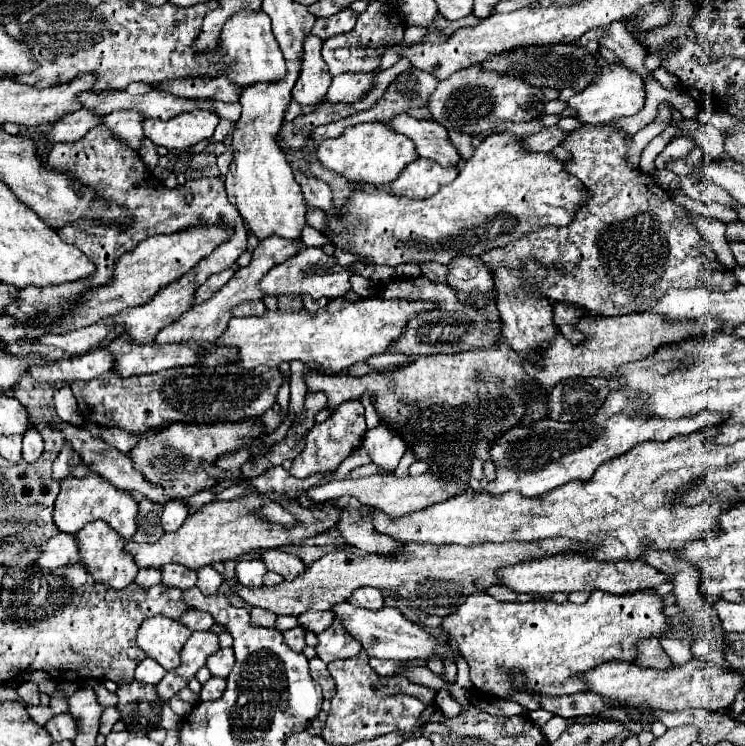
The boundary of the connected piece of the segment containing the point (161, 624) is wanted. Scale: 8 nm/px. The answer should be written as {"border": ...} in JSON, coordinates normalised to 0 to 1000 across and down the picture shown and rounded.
{"border":[[[213,823],[189,836],[184,863],[200,882],[213,887],[221,898],[232,898],[238,895],[240,874],[246,863],[254,858],[254,853],[254,842],[243,839],[238,831]]]}

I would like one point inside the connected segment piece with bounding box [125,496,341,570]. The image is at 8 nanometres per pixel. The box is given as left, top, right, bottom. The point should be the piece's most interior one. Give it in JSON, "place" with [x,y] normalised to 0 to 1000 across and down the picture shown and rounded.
{"place":[295,712]}

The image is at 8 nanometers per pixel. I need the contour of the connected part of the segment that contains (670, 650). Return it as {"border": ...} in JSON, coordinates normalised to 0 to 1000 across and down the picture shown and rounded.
{"border":[[[889,855],[886,863],[905,891],[917,891],[929,883],[928,861],[923,858]]]}

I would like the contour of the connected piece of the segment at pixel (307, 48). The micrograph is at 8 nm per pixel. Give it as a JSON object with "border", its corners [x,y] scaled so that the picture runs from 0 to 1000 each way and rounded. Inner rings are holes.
{"border":[[[420,46],[409,48],[409,54],[407,54],[404,97],[401,97],[401,107],[396,110],[396,118],[393,118],[393,134],[399,134],[401,139],[434,137],[436,123],[444,113],[444,99],[431,75],[431,59],[434,59],[434,54]]]}

